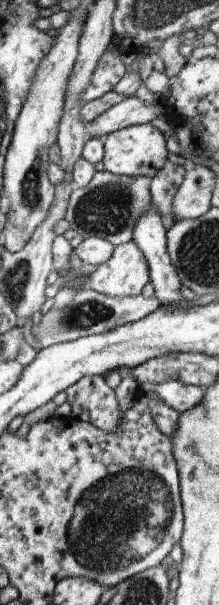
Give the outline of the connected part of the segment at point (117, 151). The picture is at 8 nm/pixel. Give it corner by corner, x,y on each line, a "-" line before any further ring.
151,123
131,125
103,138
105,171
114,175
148,176
153,178
167,160
167,147
163,133

